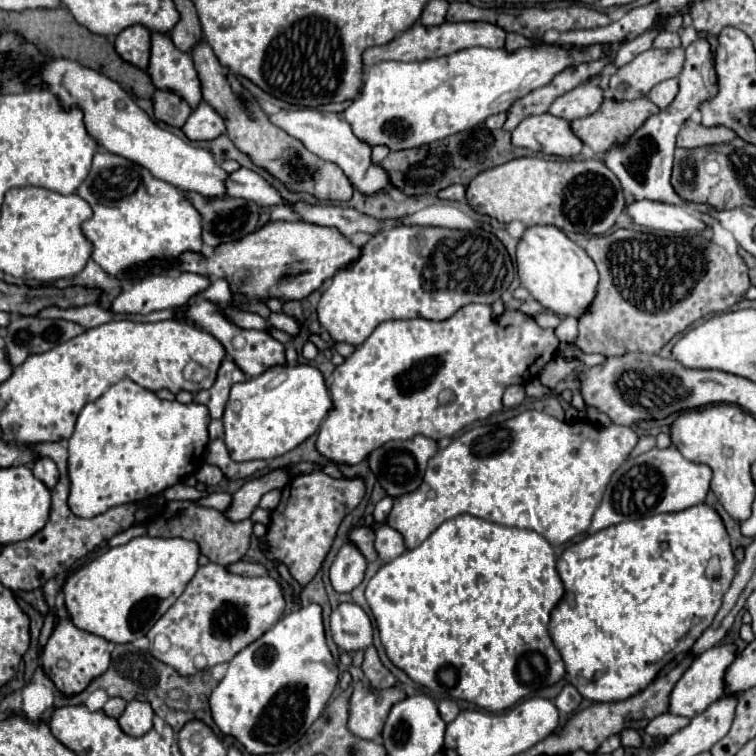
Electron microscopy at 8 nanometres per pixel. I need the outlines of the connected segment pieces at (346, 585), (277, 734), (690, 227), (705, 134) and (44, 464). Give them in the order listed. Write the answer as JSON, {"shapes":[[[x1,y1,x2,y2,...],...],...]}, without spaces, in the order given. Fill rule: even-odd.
{"shapes":[[[345,543,329,569,333,589,337,593,351,593,363,581,365,567,367,561,361,551,353,543]],[[311,603,285,615,263,637,253,641,249,647,239,651,233,661,229,661,229,669,223,681,213,689,209,697,209,707,213,721,221,733,235,737,251,755,271,755,285,751,305,735,311,723,321,715,335,685,337,665,325,643,321,607]],[[639,199,639,203,627,203,625,213,635,225,663,231,699,231,705,229,703,217,691,207,675,207,671,203,651,203,651,199]],[[689,119,677,135,677,147,697,149,703,145,731,143,733,139,737,139,737,135,735,135,735,131,731,131,727,127,703,127,701,123]],[[41,457,41,459,37,459,37,461,33,463,33,475,35,475,39,481,43,481,49,489,55,487,57,477,59,477,57,467,55,467,55,463,53,463,49,457]]]}

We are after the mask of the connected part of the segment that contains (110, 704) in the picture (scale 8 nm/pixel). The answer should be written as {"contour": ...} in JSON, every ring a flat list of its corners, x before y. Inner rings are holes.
{"contour":[[111,697,107,703,105,703,105,707,103,707,103,713,105,715,111,715,111,717,119,717,121,713,123,713,123,709,125,709,125,701,121,699,121,697]]}

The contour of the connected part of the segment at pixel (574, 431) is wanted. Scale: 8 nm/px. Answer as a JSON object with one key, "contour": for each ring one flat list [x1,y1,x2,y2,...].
{"contour":[[523,411,499,425,473,427,455,437,445,449,437,451,437,455,429,459,423,483,415,491,395,499,387,525,395,527,395,531,403,535,405,547,419,547,419,543,423,543,435,527,439,527,439,523,455,515,469,513,491,523,531,529,545,537,551,545,561,545,589,529,611,475,627,459,635,445,637,435,631,427,609,425,599,429,589,421,565,423,541,411]]}

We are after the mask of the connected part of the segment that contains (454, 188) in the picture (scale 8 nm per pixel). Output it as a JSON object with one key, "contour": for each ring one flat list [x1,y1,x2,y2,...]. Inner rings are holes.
{"contour":[[451,185,439,193,441,199,451,199,451,201,463,201,465,199,465,187,463,185]]}

